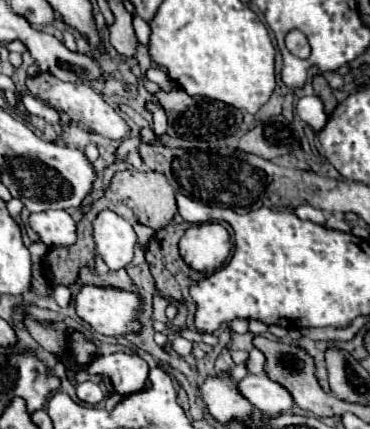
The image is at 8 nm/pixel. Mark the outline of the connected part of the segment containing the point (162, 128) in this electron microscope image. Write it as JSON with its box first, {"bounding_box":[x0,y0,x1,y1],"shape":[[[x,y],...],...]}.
{"bounding_box":[147,102,167,136],"shape":[[[153,102],[147,104],[147,108],[153,112],[153,132],[155,136],[163,136],[167,132],[167,116],[161,106],[155,106]]]}

